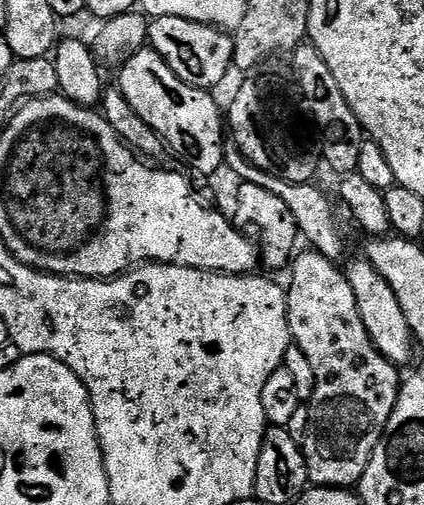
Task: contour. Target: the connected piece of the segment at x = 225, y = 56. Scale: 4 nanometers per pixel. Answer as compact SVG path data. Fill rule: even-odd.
M154 17L148 23L148 45L154 52L168 64L170 71L195 89L215 90L215 85L220 85L227 75L228 69L233 68L232 47L234 41L225 30L216 28L215 25L203 25L190 19L178 19L177 17Z

